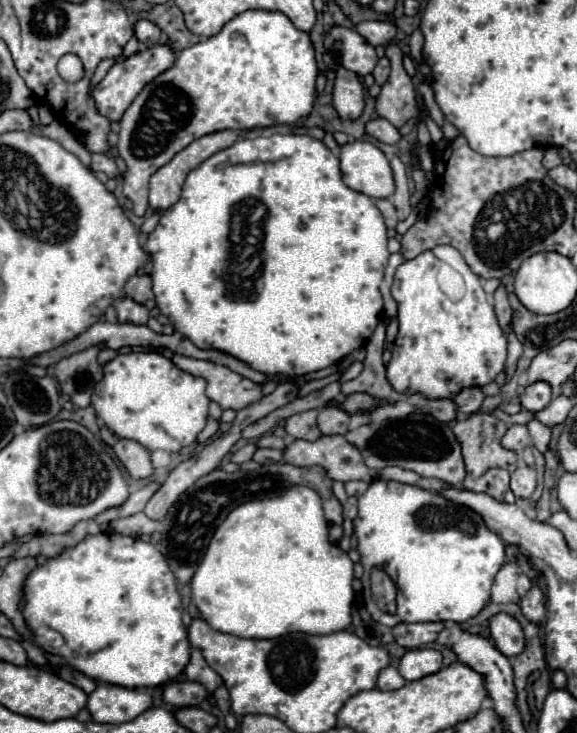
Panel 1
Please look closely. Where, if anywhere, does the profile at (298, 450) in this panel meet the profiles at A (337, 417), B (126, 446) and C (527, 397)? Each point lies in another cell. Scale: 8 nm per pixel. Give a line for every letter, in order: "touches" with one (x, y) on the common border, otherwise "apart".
A: touches (333, 434)
B: apart
C: apart

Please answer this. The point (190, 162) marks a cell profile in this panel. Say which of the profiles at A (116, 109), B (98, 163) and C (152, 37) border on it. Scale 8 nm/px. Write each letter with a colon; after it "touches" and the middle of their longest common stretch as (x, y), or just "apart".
A: apart
B: apart
C: apart

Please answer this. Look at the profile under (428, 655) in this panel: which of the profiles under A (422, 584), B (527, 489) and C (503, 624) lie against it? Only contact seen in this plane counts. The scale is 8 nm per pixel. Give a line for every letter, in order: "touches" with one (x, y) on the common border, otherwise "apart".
A: apart
B: apart
C: apart

